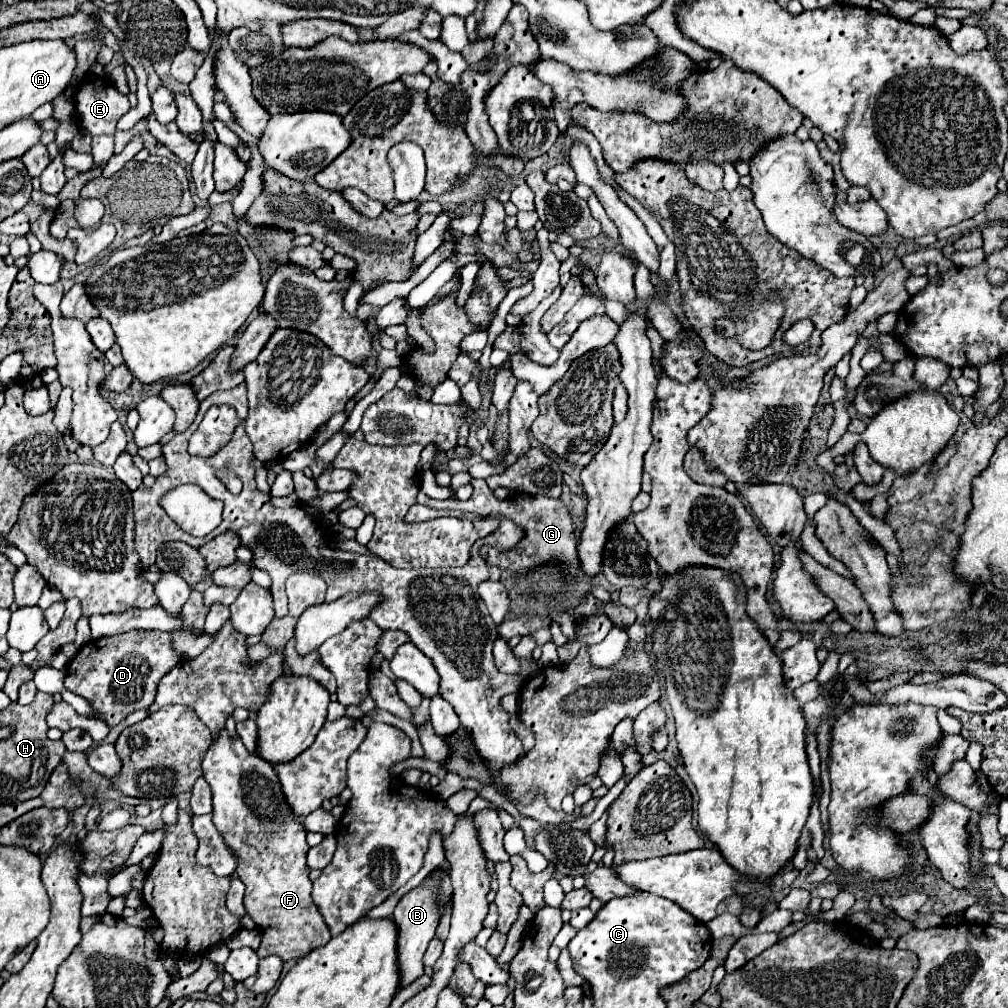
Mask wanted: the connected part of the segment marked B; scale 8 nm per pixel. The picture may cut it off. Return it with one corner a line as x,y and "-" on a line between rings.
428,877
420,887
408,891
394,909
394,923
396,923
396,929
398,929
396,949
398,949
398,961
400,961
400,979
402,979
400,985
402,985
402,989
408,987
412,981
416,981
424,973
422,955
424,955
424,949
428,947
428,943
432,941
432,937
436,933
436,927
438,927
438,919
440,919
438,917
436,891
434,891
436,885
438,885
438,881

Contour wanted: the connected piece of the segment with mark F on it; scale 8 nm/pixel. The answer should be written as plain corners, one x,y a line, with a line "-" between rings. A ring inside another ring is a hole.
222,729
202,759
202,771
204,771
204,779
212,789
214,825
224,835
226,845
234,849
238,857
236,875
246,885
244,905
248,915
258,923
262,933
258,957
264,959
268,955
278,955
282,961
302,959
310,951
328,943
332,935
328,933
328,927
324,925
324,919
310,895
312,881
308,879
310,871
306,865
306,853
310,847
306,843
306,831
302,823
294,817
288,803
284,801
284,793
272,765
260,759
258,755
248,753
240,739
232,739
228,731

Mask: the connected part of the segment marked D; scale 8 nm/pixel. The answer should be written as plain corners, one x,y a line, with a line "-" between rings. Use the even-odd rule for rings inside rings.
128,631
122,635
102,637
90,641
66,669
64,687
90,701
100,719
114,727
124,721
130,713
150,707
156,695
158,681
176,667
178,655
172,649
172,635
164,631

